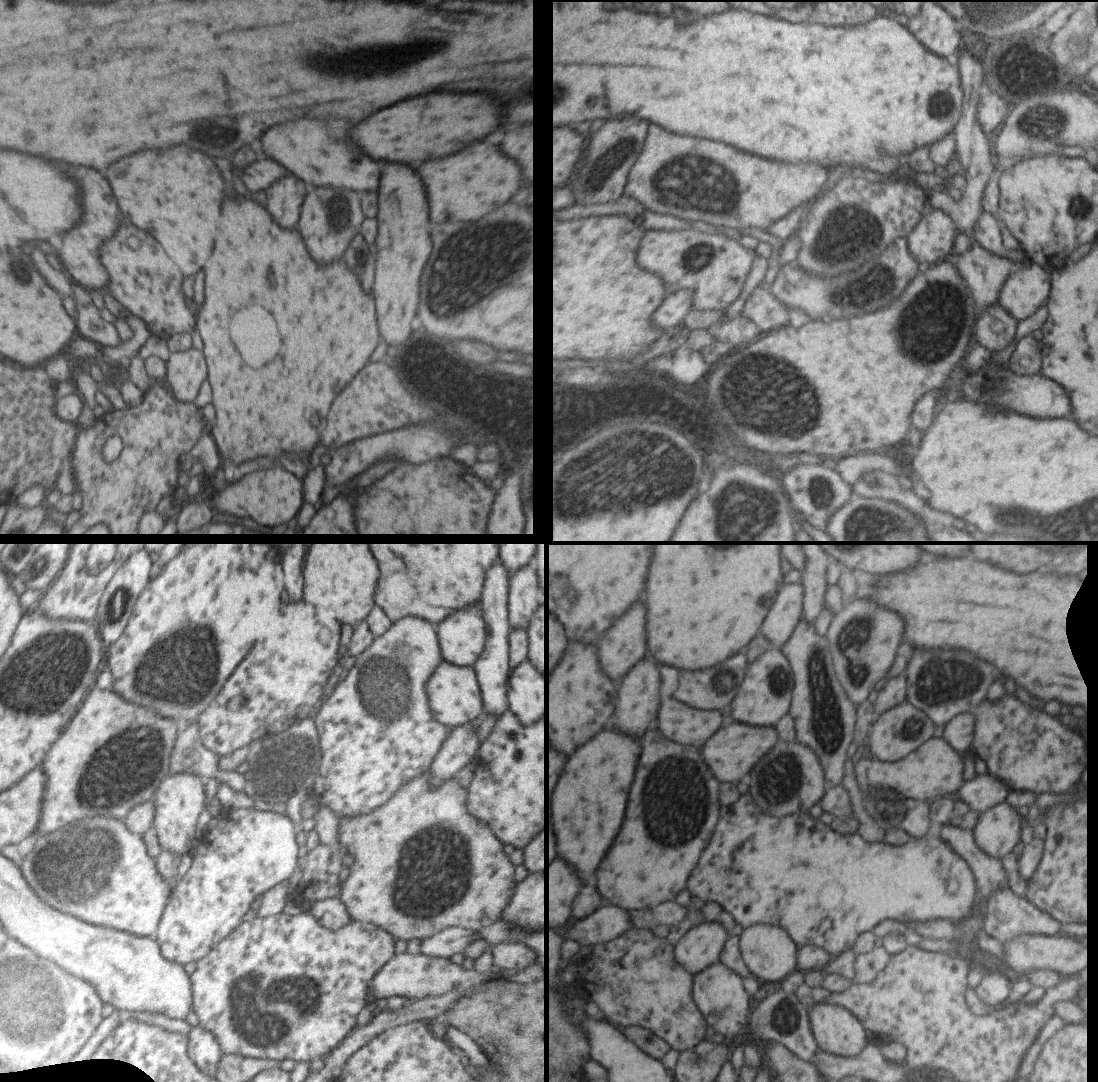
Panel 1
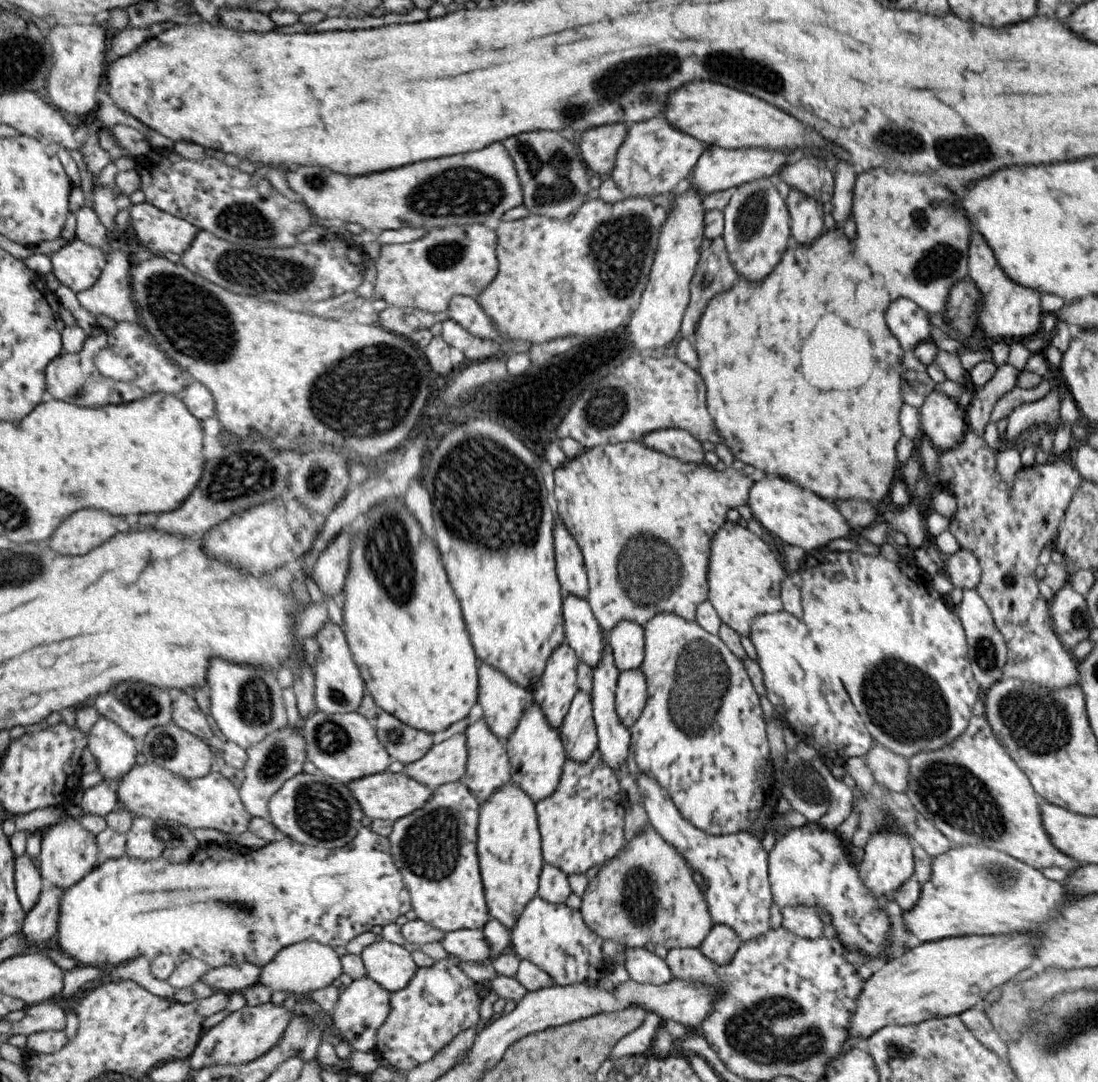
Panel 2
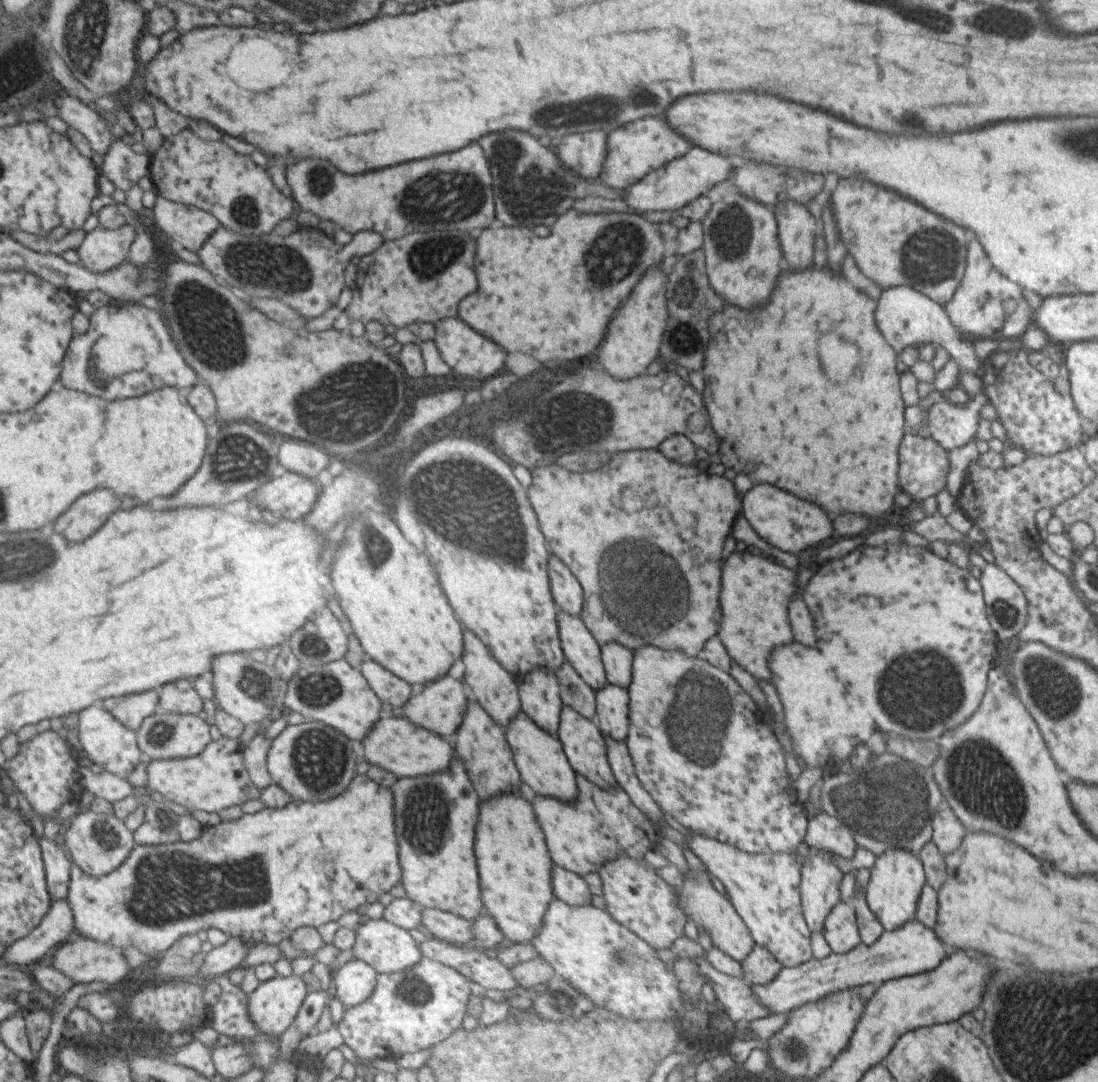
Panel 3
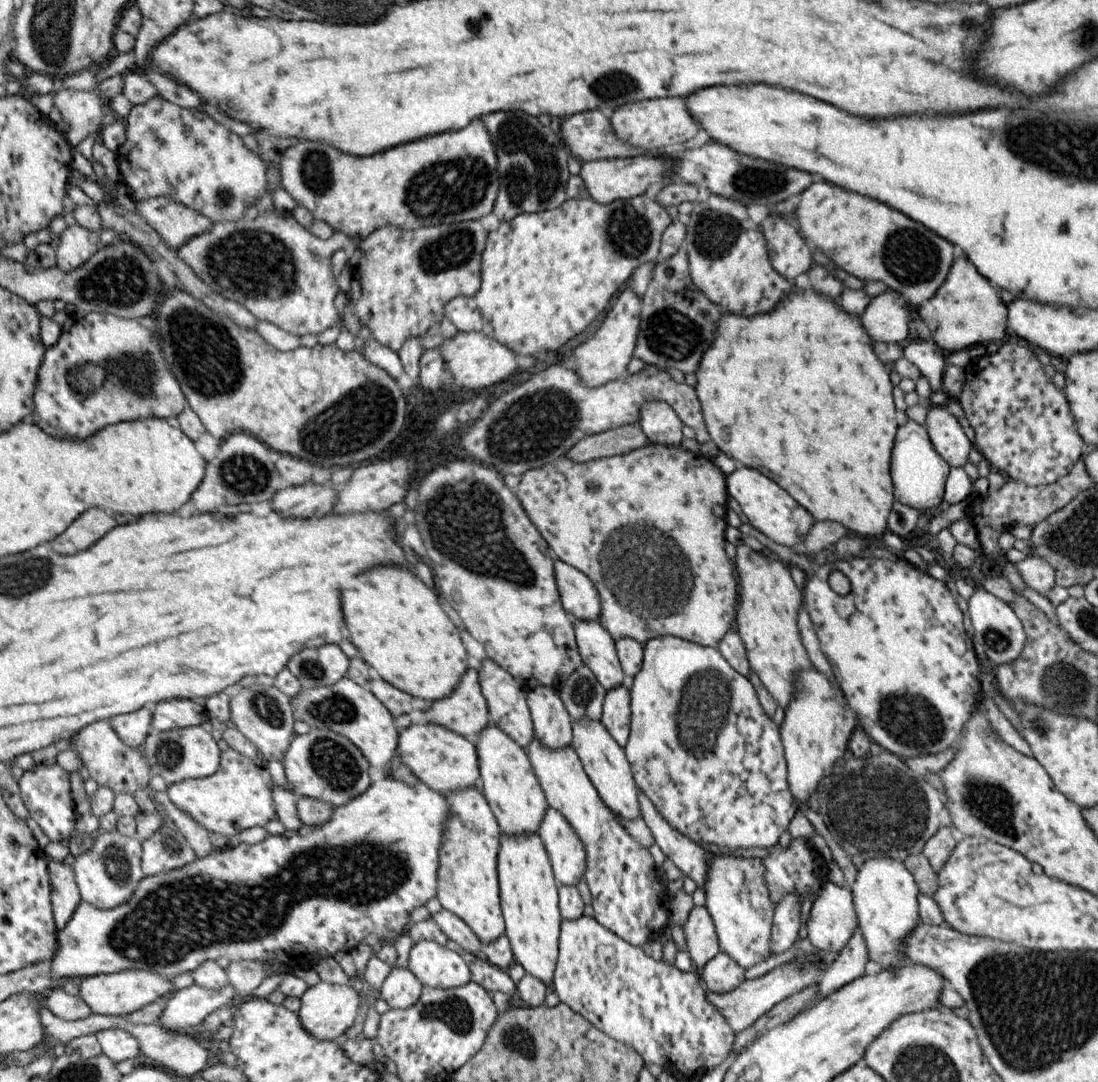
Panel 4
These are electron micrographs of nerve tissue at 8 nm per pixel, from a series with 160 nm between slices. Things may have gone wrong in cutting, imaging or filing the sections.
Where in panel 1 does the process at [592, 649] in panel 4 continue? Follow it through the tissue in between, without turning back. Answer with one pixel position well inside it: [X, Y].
[525, 594]

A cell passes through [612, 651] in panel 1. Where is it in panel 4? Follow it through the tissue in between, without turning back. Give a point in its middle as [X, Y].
[507, 701]

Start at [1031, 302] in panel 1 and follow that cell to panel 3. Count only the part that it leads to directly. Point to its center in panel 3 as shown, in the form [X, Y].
[105, 250]

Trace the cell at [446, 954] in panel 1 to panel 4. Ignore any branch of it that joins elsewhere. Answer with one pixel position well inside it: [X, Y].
[752, 999]

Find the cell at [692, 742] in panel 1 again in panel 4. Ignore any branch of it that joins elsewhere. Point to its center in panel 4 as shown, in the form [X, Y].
[465, 712]

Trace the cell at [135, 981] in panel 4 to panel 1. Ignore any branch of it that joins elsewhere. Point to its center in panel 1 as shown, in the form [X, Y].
[1064, 955]

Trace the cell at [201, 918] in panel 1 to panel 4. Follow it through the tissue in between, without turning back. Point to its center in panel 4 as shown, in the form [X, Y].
[786, 924]

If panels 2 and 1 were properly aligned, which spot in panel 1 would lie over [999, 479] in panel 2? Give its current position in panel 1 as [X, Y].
[134, 429]

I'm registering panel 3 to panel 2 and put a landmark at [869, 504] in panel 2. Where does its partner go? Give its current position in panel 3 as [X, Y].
[875, 498]

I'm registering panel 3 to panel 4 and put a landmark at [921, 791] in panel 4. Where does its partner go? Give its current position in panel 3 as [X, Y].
[929, 783]

